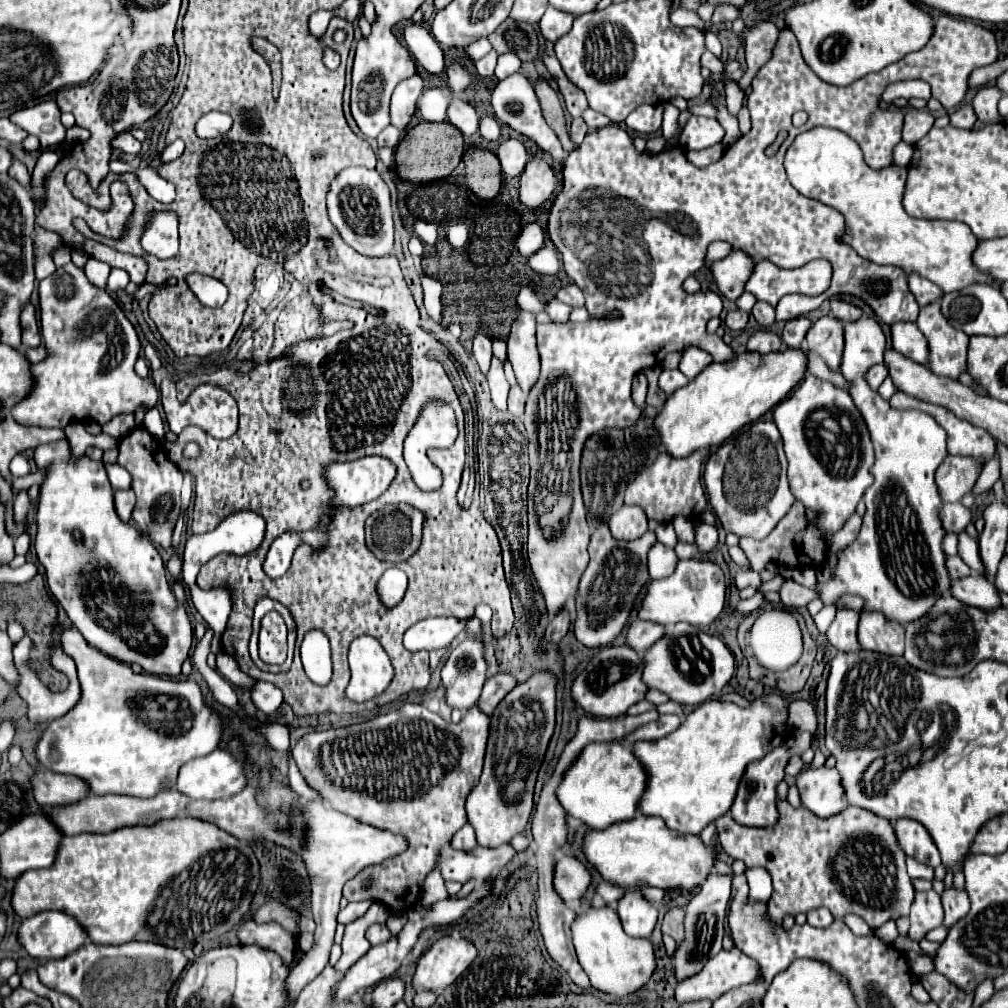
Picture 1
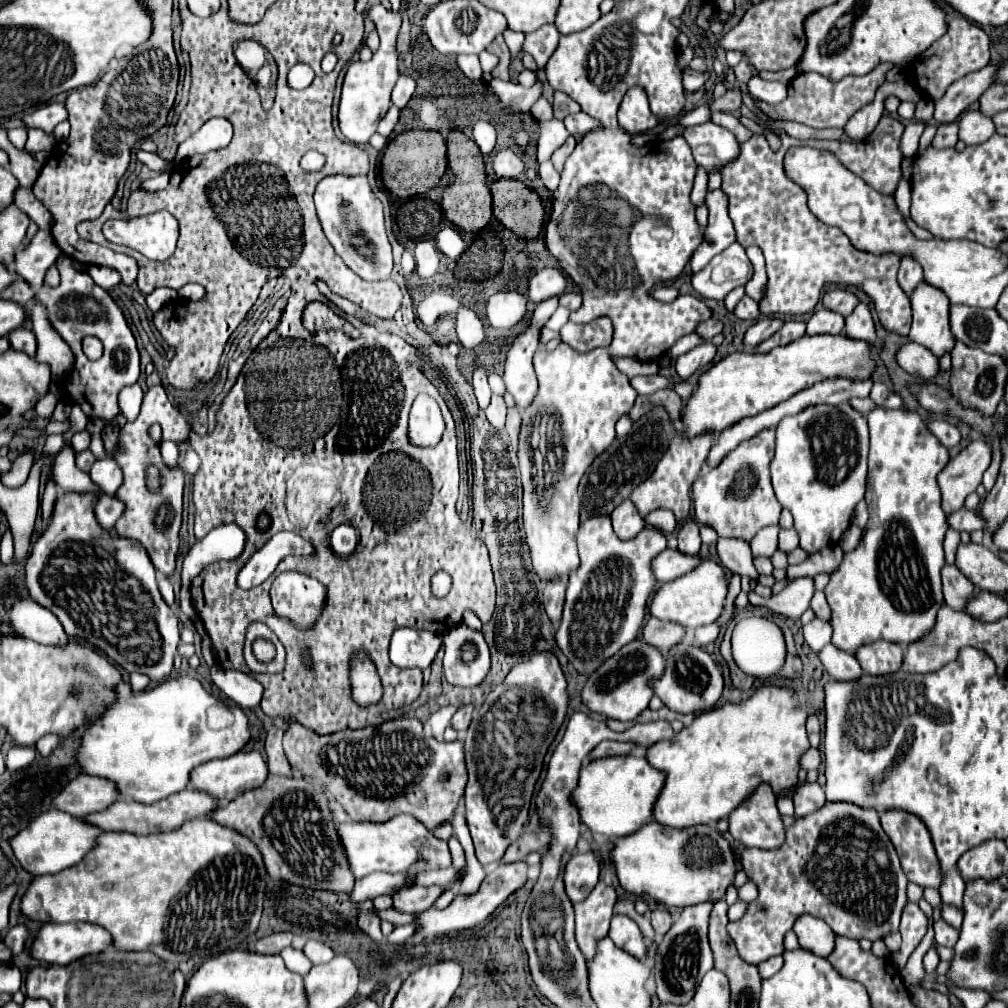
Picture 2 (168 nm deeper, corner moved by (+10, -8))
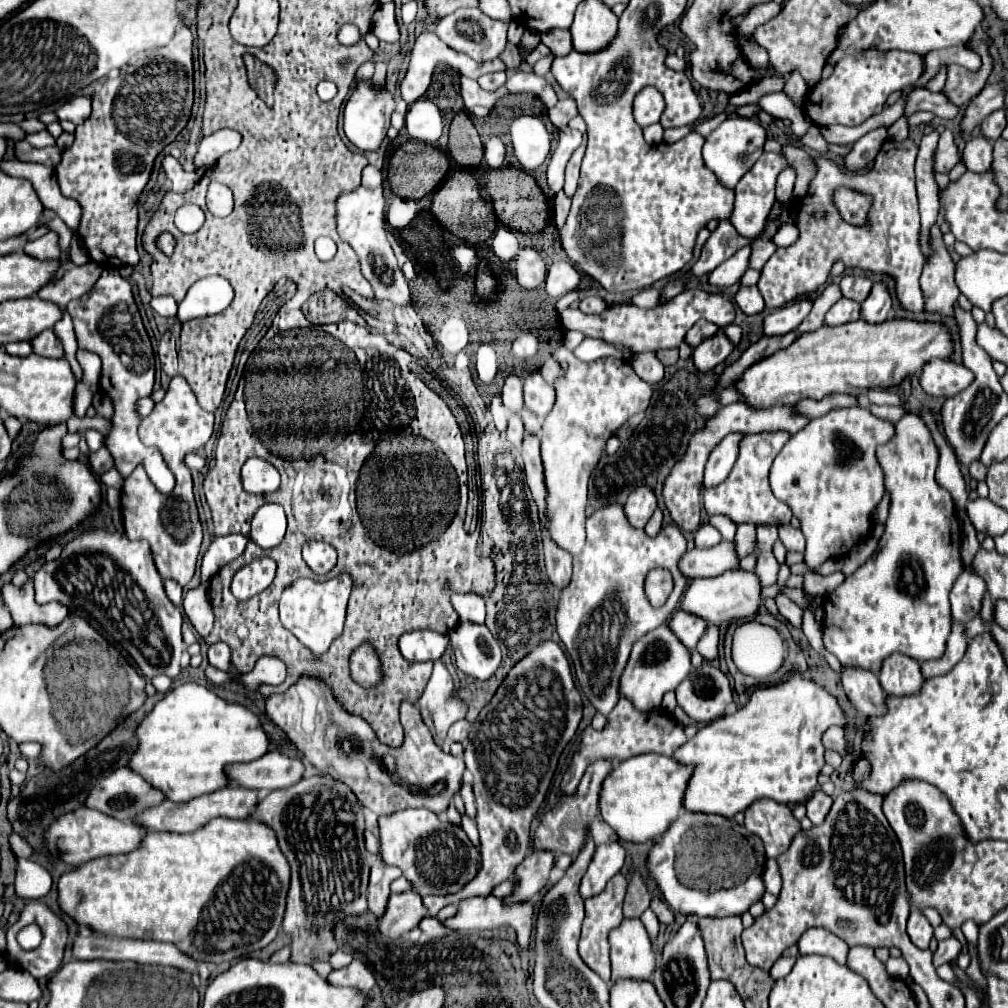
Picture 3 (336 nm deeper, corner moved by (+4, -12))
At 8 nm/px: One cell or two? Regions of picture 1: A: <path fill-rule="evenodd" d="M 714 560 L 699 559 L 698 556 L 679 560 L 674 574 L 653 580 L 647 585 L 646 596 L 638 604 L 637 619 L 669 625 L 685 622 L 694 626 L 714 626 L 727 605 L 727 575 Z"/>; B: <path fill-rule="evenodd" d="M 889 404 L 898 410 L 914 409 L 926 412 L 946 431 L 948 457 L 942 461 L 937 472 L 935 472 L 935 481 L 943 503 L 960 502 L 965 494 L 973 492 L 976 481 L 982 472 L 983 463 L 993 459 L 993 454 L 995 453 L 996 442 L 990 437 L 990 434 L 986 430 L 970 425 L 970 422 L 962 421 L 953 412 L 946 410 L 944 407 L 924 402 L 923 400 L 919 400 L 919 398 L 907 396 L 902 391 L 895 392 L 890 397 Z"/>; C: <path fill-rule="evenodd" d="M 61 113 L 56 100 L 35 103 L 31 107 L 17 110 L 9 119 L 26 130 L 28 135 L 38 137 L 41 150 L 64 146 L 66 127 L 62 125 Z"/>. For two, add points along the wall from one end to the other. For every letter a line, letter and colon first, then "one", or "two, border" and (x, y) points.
A: one
B: two, border (948, 455), (970, 455), (983, 462)
C: one

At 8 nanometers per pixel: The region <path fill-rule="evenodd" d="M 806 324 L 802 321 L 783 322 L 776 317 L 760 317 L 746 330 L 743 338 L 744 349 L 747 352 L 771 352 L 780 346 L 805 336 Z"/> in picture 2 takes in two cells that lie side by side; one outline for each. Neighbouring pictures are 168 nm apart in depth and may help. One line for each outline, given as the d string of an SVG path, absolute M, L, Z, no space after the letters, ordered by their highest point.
M760 317L760 319L753 322L746 330L743 338L745 351L756 351L756 347L776 333L783 326L783 323L781 319L776 317Z
M802 321L785 322L768 340L764 340L764 343L756 347L756 352L767 353L780 346L787 346L790 342L794 342L798 338L805 336L805 331L806 324Z

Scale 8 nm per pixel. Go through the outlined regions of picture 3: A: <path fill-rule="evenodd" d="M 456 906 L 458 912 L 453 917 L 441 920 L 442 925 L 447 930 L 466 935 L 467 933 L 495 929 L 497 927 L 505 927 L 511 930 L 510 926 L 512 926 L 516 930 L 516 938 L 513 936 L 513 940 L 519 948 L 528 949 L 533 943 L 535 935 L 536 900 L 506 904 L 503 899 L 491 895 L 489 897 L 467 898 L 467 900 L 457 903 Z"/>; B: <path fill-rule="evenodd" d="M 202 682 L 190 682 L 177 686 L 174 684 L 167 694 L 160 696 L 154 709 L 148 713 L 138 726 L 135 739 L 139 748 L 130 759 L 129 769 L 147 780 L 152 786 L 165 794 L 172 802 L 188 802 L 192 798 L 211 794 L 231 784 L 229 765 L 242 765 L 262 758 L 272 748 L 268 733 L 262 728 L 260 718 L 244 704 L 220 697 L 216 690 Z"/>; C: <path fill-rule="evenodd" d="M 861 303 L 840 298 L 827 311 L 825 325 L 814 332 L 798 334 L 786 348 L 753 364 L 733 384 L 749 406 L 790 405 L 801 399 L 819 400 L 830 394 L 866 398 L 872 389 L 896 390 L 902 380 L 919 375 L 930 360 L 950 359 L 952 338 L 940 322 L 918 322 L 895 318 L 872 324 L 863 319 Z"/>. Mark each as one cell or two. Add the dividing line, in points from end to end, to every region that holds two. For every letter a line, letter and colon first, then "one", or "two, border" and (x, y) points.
A: one
B: one
C: two, border (861, 317), (837, 325), (825, 325)

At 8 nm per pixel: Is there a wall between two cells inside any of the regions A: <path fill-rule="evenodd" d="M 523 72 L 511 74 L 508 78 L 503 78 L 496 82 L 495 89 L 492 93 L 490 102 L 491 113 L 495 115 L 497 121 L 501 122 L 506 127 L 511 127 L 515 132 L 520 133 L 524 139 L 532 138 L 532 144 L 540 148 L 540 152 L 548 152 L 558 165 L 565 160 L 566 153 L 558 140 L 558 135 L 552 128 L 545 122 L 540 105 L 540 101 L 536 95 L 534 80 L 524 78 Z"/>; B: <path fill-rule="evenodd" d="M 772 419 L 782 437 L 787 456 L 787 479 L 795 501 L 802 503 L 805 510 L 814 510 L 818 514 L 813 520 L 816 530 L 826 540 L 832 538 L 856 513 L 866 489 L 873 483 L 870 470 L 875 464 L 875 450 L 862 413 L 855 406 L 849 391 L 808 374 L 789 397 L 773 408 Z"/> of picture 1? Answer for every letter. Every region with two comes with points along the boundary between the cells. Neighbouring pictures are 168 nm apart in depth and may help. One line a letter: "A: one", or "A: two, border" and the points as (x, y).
A: one
B: one

